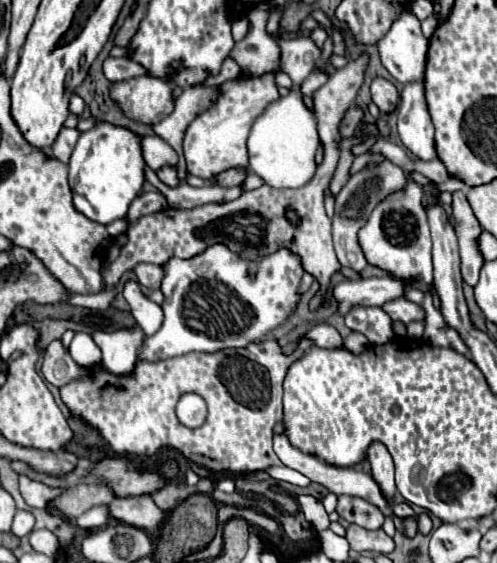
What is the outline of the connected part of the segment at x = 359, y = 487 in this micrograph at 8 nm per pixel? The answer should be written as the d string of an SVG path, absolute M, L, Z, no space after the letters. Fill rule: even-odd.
M275 435L275 437L273 437L273 449L275 449L277 457L283 461L283 465L287 465L287 467L291 467L291 469L295 469L295 471L307 475L307 477L309 477L311 481L315 481L315 483L321 483L323 487L327 487L327 489L329 489L331 493L335 493L335 495L355 495L355 497L361 497L361 499L365 499L365 501L377 505L385 517L391 517L391 519L393 519L397 531L401 531L405 537L415 537L415 535L417 535L417 531L419 531L417 519L415 519L415 517L397 517L397 515L393 513L393 507L391 507L389 499L381 493L381 487L377 485L377 481L375 481L371 475L367 475L367 473L363 473L363 471L355 471L355 469L341 469L341 467L327 465L327 463L319 461L317 457L313 457L313 455L309 455L309 453L303 453L303 451L299 451L297 447L293 447L285 435Z

